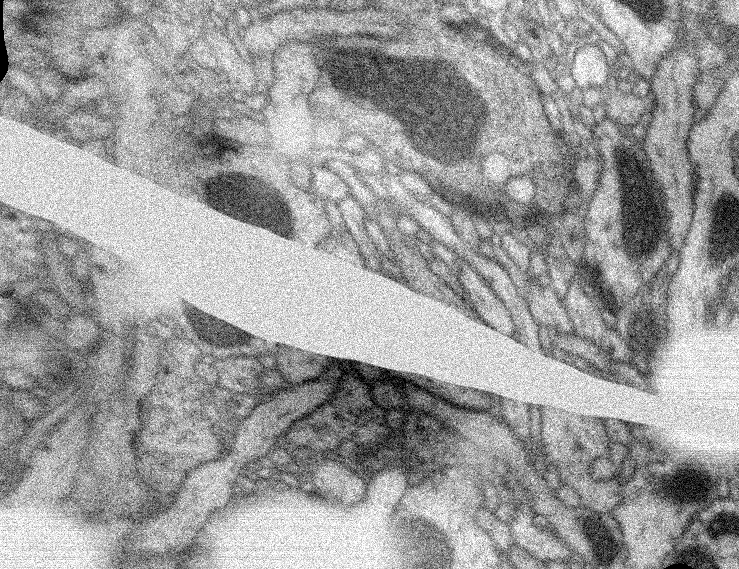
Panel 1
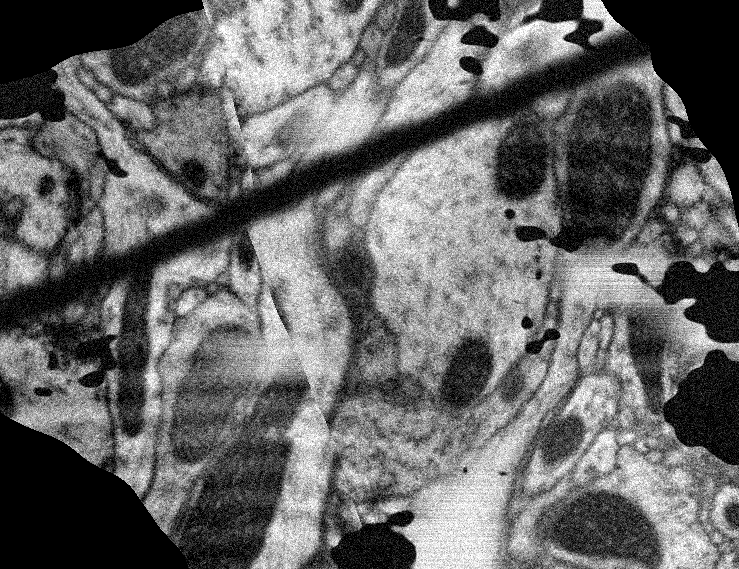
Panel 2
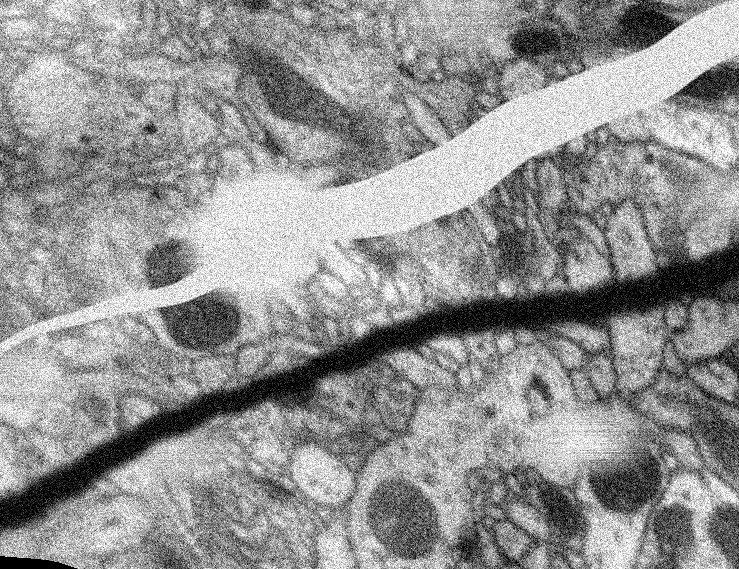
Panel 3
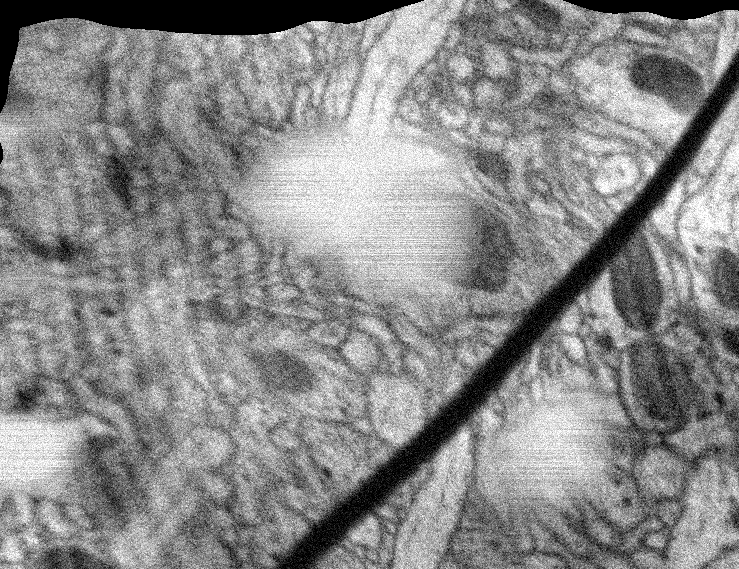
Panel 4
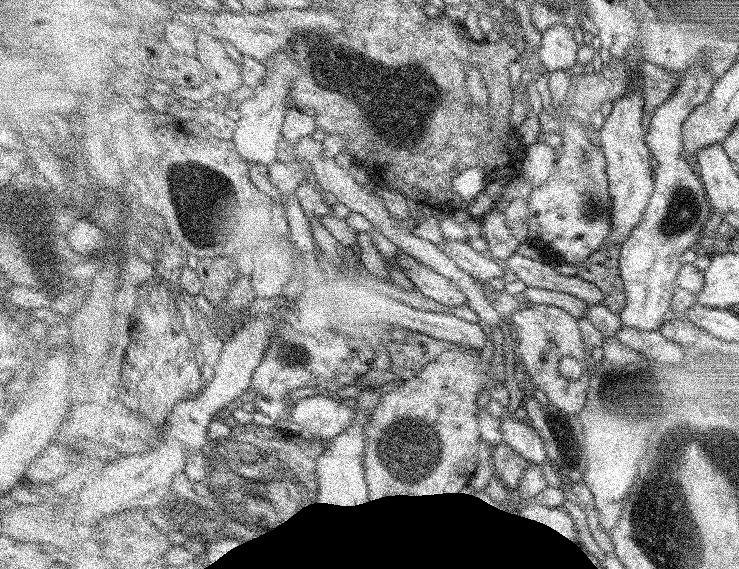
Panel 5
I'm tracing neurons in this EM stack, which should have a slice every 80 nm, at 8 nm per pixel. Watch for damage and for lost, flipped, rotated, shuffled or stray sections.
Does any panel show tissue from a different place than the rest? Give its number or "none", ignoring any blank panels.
2

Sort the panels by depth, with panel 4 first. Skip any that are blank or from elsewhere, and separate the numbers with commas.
4, 1, 5, 3

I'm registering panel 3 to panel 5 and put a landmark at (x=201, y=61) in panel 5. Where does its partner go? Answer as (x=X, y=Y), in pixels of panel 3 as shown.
(x=175, y=114)

